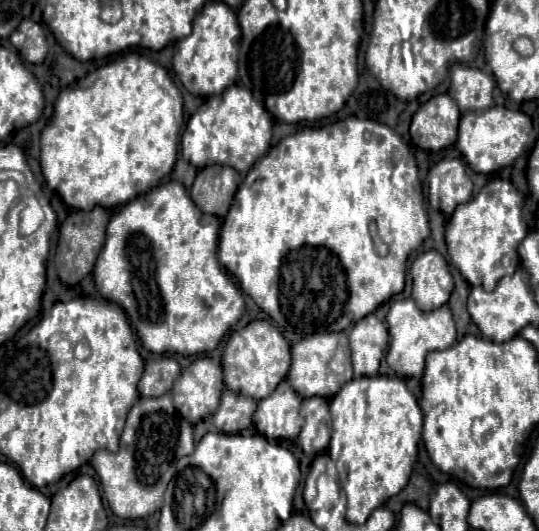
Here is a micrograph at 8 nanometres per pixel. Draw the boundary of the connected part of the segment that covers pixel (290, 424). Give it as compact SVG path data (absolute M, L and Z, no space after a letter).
M282 380L268 398L258 402L258 410L254 412L256 430L270 442L296 440L302 428L300 402L292 386Z

